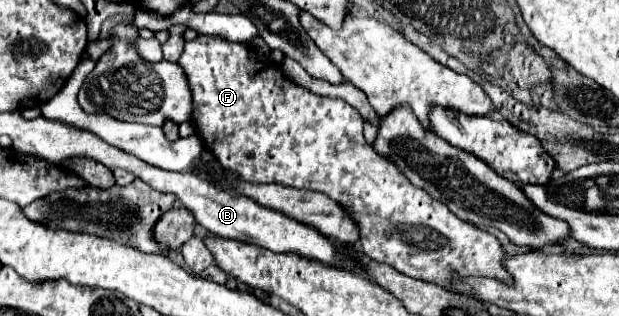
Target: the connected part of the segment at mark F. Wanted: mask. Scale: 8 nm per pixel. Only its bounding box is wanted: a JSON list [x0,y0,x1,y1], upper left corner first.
[177,35,513,289]

